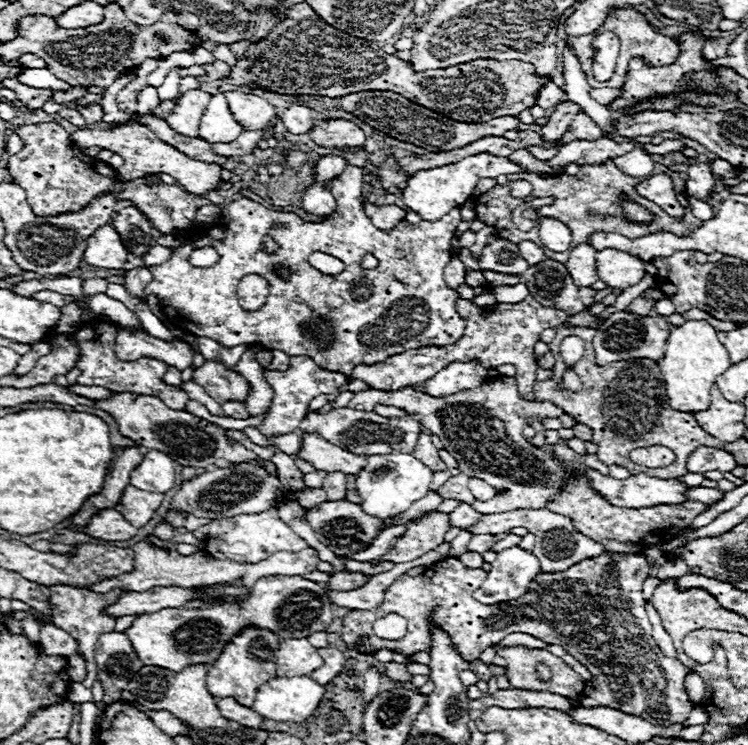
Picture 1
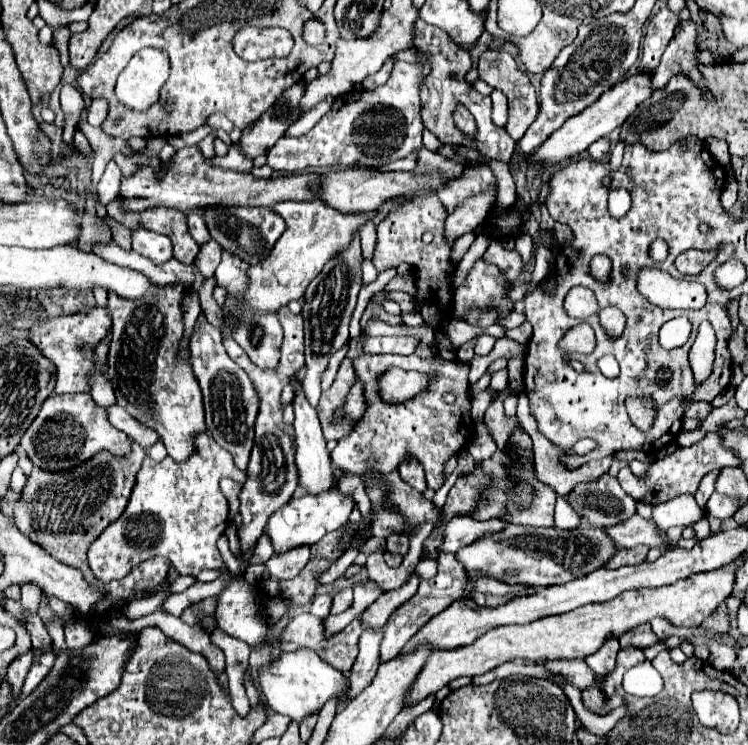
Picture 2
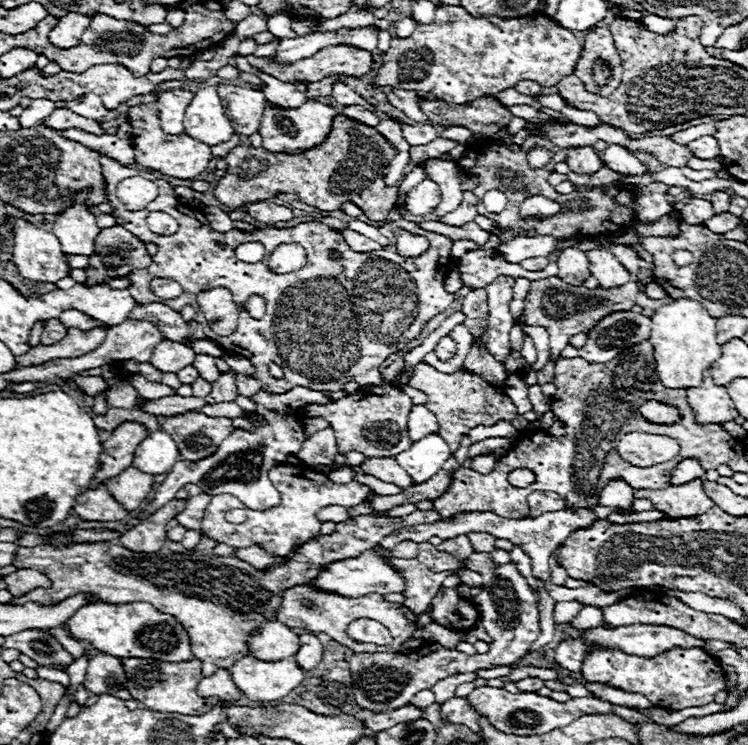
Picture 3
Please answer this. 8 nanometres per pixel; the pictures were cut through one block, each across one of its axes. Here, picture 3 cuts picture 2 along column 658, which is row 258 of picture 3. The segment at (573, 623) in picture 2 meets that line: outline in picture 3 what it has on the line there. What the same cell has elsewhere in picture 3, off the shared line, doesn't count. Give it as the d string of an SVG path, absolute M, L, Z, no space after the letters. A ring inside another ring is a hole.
M596 248L596 250L588 250L586 256L588 256L590 272L600 282L602 288L616 288L634 280L634 276L618 262L618 258L612 252L604 248Z

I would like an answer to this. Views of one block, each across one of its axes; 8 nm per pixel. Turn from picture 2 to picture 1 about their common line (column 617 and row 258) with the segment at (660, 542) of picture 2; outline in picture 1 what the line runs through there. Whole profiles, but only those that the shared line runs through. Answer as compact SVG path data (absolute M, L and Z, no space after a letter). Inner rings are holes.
M524 240L522 244L518 244L518 248L520 248L522 256L528 260L528 264L538 264L538 262L542 262L542 258L546 258L542 248L530 240Z

